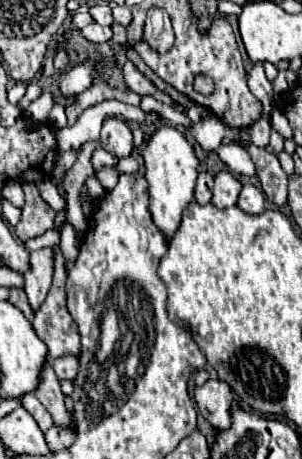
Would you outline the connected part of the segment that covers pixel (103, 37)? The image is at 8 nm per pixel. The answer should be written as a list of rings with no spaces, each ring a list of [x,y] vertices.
[[[96,22],[84,26],[80,32],[82,32],[82,36],[84,36],[86,40],[98,42],[98,44],[104,44],[104,42],[108,42],[108,40],[112,38],[110,26],[100,26],[100,24],[96,24]]]

